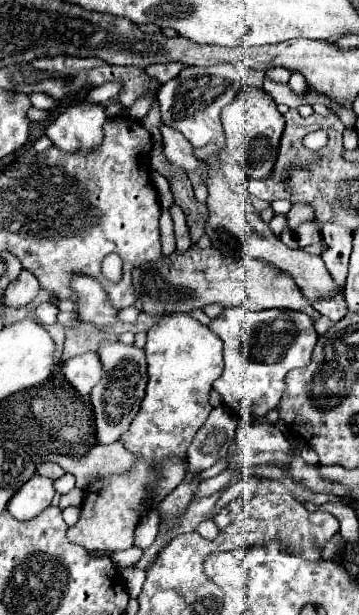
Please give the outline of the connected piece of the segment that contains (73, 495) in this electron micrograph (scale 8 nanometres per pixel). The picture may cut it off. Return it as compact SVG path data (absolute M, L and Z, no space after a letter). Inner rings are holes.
M73 488L69 494L65 494L65 496L61 496L61 500L59 500L59 508L63 510L63 508L67 508L67 506L81 506L83 504L83 490L79 490L79 488Z

